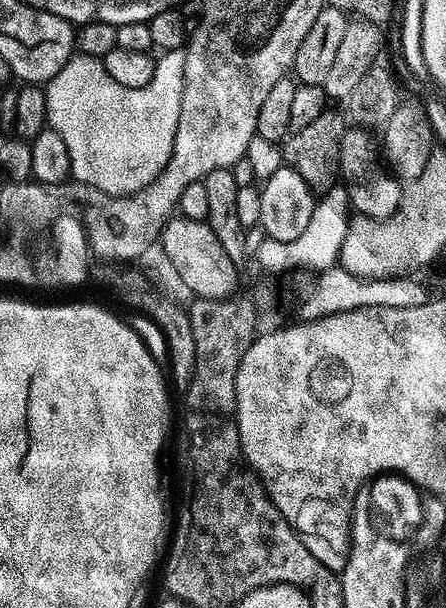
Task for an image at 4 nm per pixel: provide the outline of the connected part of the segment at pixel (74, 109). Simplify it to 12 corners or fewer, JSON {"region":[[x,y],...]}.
{"region":[[185,52],[143,89],[80,53],[44,84],[69,174],[146,190],[173,155]]}

